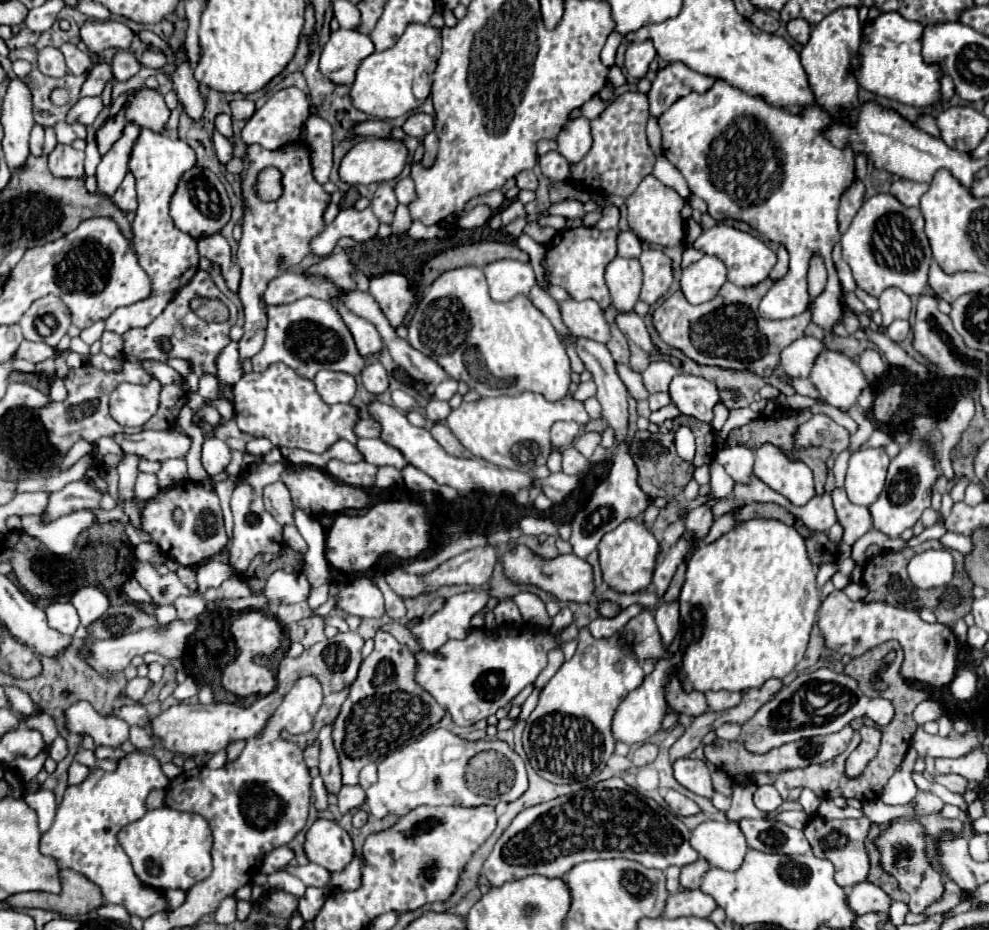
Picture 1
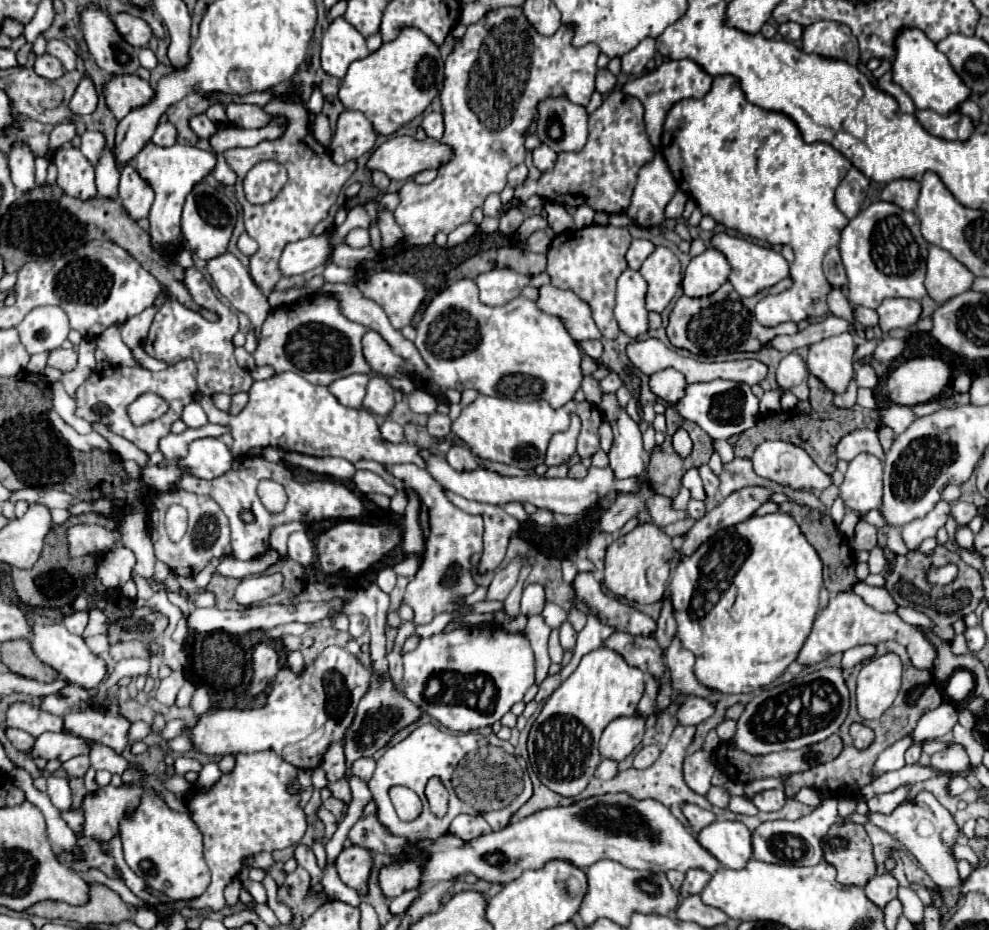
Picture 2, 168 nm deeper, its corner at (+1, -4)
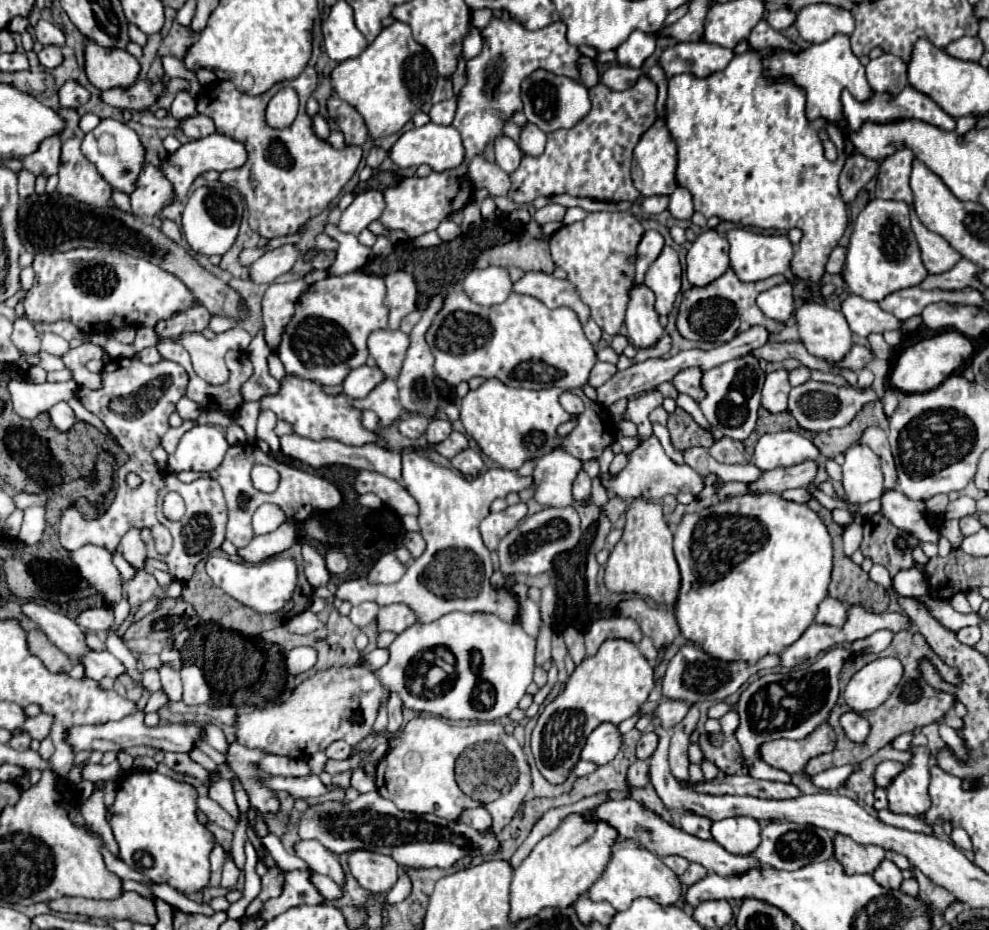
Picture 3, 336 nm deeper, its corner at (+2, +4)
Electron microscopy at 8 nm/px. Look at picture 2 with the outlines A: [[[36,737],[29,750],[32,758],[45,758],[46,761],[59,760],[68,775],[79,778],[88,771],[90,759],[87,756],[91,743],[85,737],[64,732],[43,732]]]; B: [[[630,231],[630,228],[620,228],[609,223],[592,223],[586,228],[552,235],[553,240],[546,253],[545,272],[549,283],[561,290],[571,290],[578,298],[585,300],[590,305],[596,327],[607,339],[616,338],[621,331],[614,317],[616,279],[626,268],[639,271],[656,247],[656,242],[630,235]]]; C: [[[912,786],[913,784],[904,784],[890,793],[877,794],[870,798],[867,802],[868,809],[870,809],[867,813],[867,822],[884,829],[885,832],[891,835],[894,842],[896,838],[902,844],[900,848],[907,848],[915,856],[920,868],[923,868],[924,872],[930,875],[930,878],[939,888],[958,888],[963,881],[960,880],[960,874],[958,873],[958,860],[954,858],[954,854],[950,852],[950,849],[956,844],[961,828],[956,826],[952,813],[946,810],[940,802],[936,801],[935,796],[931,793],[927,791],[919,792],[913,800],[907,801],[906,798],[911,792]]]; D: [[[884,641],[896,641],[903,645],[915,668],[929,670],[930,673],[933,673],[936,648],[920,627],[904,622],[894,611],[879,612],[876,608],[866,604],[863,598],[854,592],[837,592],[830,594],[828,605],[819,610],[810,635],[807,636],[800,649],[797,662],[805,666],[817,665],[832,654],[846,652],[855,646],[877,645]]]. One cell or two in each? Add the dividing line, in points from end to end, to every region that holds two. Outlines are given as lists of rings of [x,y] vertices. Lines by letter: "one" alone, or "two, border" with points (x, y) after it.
A: two, border (86, 755), (75, 755), (61, 763)
B: two, border (634, 236), (625, 252), (625, 261), (628, 267)
C: two, border (906, 801), (898, 804), (889, 813), (870, 811)
D: one

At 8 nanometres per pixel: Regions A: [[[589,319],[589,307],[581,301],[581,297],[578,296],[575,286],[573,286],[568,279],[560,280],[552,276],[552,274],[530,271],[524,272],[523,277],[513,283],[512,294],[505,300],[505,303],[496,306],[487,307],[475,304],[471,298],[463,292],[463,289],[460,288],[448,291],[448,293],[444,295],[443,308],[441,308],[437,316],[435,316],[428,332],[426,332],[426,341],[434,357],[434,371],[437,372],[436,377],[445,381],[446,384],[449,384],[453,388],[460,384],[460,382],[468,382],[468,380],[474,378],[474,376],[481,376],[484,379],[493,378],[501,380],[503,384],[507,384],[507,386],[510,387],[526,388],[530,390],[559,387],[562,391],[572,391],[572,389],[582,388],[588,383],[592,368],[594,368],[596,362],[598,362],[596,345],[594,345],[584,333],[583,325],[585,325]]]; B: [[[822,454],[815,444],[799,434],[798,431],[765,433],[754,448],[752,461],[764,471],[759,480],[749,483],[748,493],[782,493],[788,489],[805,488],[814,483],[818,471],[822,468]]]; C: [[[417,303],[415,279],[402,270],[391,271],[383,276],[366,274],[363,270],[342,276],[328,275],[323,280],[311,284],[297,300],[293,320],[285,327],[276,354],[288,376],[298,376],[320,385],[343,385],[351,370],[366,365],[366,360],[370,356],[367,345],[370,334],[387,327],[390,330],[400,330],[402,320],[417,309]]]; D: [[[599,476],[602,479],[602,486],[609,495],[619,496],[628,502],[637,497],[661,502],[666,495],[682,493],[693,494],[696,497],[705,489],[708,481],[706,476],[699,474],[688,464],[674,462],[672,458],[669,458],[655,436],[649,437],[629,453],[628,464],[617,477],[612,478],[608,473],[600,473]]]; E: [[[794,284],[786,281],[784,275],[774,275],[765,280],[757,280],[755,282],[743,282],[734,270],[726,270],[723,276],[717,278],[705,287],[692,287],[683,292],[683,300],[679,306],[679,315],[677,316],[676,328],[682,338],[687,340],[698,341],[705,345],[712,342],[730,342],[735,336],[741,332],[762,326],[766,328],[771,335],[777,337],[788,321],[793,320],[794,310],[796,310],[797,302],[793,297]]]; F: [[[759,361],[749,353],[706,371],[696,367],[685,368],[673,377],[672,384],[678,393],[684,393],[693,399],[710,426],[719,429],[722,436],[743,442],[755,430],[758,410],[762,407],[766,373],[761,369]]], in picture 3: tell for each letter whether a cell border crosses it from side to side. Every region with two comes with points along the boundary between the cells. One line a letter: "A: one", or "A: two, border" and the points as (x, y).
A: two, border (512, 292), (532, 295), (552, 308), (565, 305), (576, 315), (582, 325)
B: two, border (820, 461), (817, 459), (805, 459), (792, 465), (774, 467), (764, 471)
C: two, border (383, 276), (386, 289), (384, 305), (388, 310), (388, 326)
D: one
E: two, border (786, 282), (767, 288), (755, 299), (757, 307), (767, 317), (785, 325)
F: two, border (704, 371), (701, 376), (700, 385), (705, 395), (698, 404)

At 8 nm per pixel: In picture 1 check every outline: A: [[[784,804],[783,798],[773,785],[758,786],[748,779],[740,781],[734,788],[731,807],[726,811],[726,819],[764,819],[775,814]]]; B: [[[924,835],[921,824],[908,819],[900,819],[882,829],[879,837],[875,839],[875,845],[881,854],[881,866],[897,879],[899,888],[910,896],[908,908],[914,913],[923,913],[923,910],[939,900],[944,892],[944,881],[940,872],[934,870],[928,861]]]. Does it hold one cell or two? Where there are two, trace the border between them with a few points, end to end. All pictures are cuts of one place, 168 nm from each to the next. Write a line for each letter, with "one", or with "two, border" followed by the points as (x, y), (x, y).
A: two, border (758, 786), (752, 800), (754, 805), (766, 815)
B: one

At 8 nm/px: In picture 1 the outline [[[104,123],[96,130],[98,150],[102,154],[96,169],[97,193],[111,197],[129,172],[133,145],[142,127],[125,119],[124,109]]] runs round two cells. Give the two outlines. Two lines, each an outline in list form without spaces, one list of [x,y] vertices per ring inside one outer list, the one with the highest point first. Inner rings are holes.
[[[121,109],[117,115],[109,117],[99,129],[96,130],[96,141],[98,150],[102,155],[105,155],[110,150],[111,146],[119,140],[123,134],[123,127],[127,124],[125,119],[124,109]]]
[[[127,122],[123,134],[110,150],[102,155],[101,163],[96,169],[98,194],[113,196],[118,186],[129,172],[129,161],[133,145],[141,133],[142,127],[134,122]]]

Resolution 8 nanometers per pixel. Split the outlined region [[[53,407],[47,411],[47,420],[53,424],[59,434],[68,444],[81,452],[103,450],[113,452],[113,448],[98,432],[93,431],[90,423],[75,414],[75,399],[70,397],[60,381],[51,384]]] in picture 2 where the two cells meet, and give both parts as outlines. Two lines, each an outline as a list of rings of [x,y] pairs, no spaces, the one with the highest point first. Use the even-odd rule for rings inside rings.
[[[60,381],[51,384],[53,395],[53,408],[62,417],[62,420],[72,426],[78,434],[86,435],[93,431],[90,423],[82,420],[75,414],[75,399],[70,397]]]
[[[53,407],[47,411],[47,420],[53,424],[53,429],[61,434],[72,448],[78,451],[90,452],[91,450],[97,449],[103,450],[103,452],[113,452],[110,442],[102,434],[95,431],[86,435],[78,434],[72,426],[69,426],[69,424],[66,424],[62,420],[62,417],[56,413]]]

